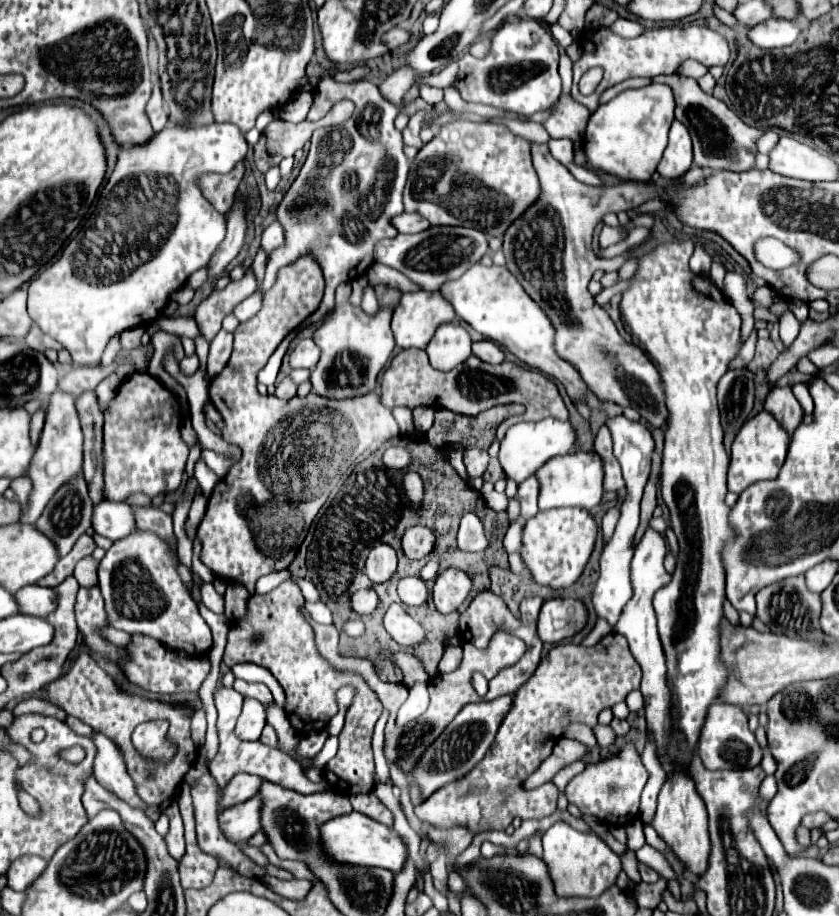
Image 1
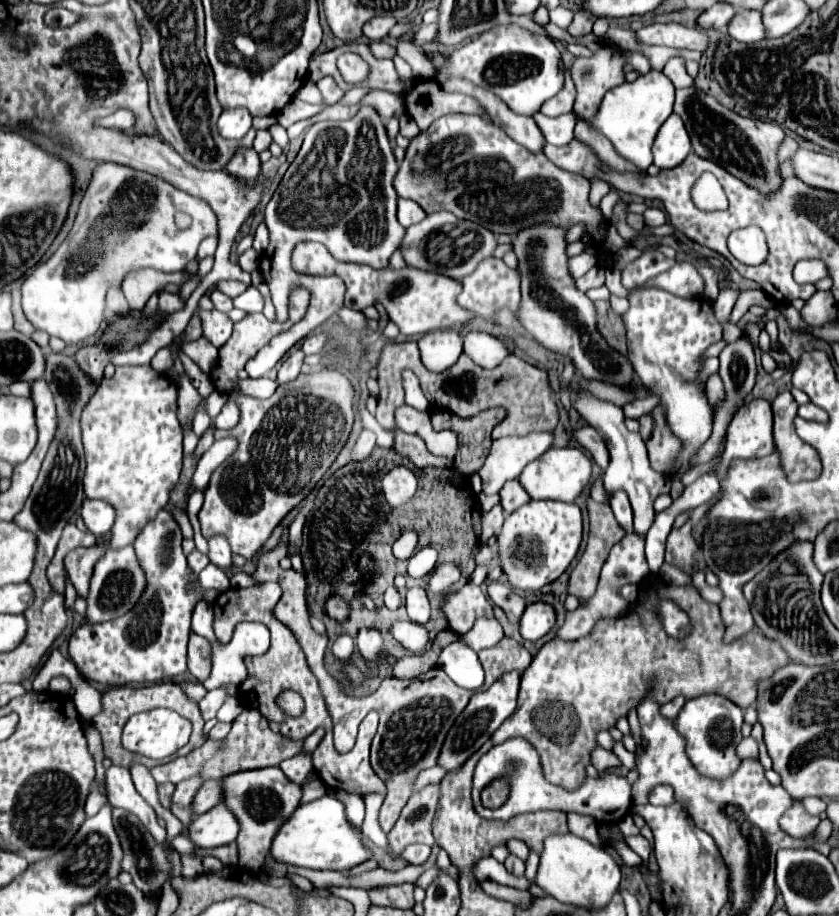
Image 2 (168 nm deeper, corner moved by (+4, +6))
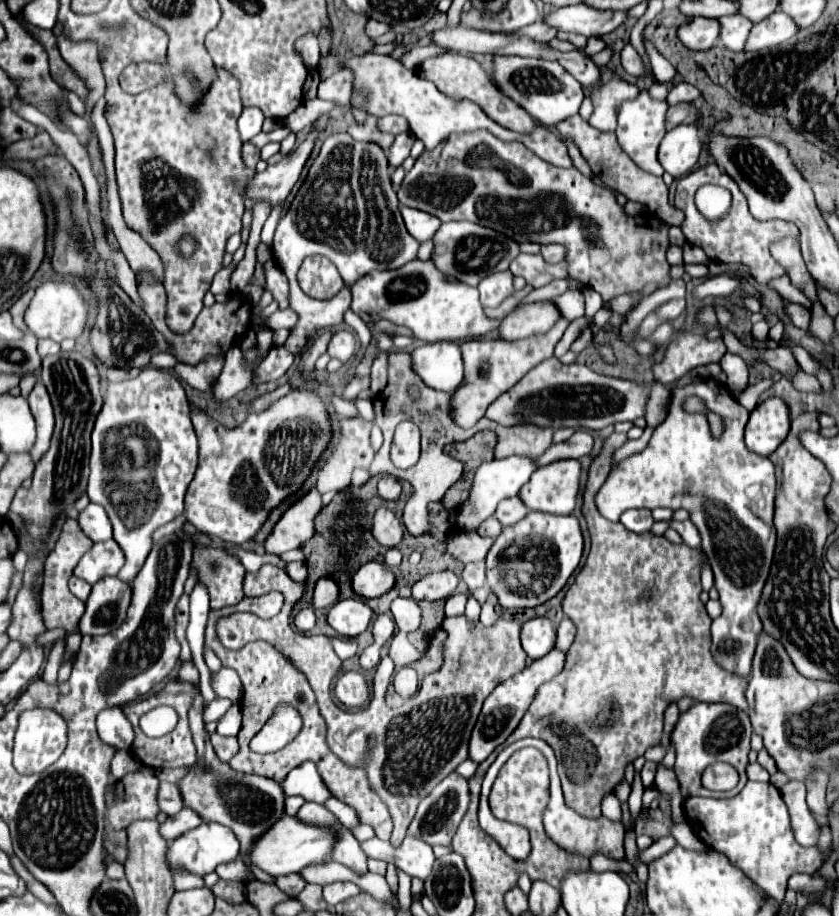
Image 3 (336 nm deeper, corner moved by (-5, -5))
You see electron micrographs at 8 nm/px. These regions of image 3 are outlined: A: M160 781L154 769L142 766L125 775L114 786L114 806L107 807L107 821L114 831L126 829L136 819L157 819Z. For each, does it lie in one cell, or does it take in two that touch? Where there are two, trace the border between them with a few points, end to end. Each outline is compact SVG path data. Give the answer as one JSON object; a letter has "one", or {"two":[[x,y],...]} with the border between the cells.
{"A":"one"}

